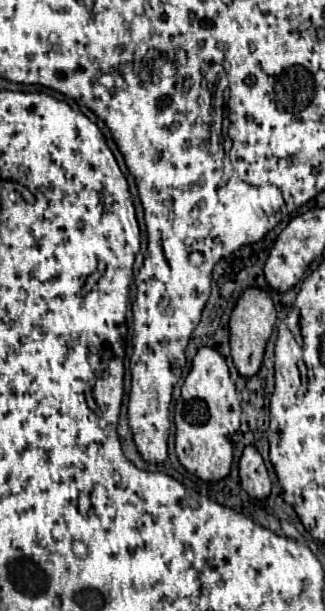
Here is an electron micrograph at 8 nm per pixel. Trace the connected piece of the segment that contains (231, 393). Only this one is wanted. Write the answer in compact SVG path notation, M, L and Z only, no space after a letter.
M200 347L188 377L182 385L182 397L174 409L176 455L182 467L202 481L220 481L230 473L234 459L232 435L240 427L240 399L230 379L224 357L212 347Z

